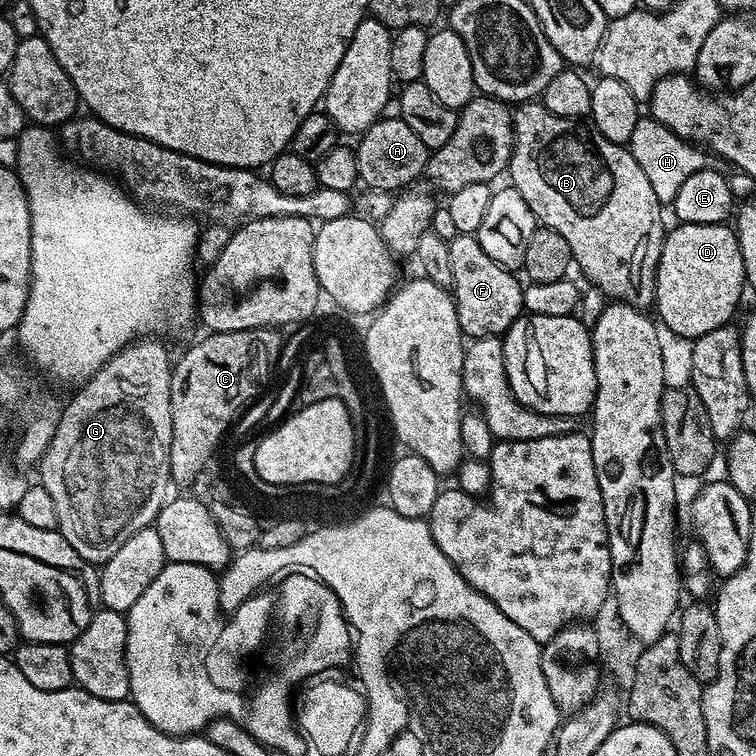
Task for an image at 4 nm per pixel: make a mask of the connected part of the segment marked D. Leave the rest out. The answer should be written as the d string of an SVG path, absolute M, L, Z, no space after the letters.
M677 223L675 227L665 235L656 263L654 312L665 329L691 342L733 319L740 295L746 292L744 263L735 227L727 223Z

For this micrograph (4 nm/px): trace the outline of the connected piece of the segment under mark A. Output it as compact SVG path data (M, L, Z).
M379 118L359 137L355 145L358 162L359 183L372 190L395 193L409 187L411 180L421 179L428 164L430 149L406 126L402 119L385 120Z

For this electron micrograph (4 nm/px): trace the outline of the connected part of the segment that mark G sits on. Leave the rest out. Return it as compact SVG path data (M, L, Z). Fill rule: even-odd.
M137 338L131 344L126 345L122 351L111 356L101 368L96 371L89 380L75 389L72 401L59 413L54 436L50 438L50 444L46 446L44 457L41 458L38 471L38 482L50 494L58 514L58 530L78 554L93 566L103 566L112 555L122 547L122 542L130 538L130 534L138 534L138 530L149 527L155 521L160 507L169 499L168 486L172 475L170 462L170 448L172 442L172 419L170 418L170 378L172 377L172 364L168 360L168 352L156 341L156 338Z

